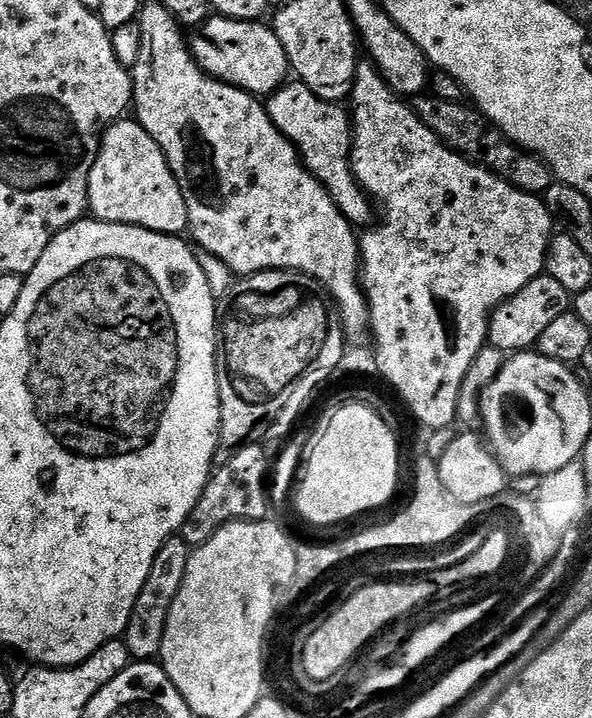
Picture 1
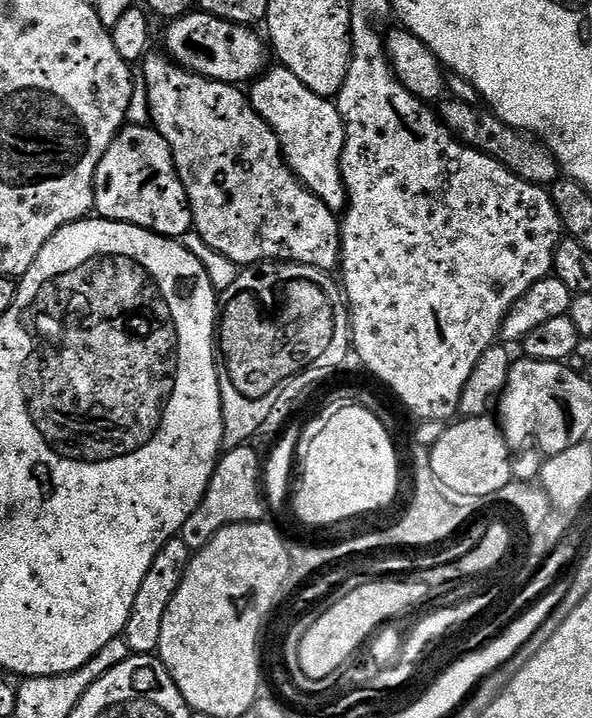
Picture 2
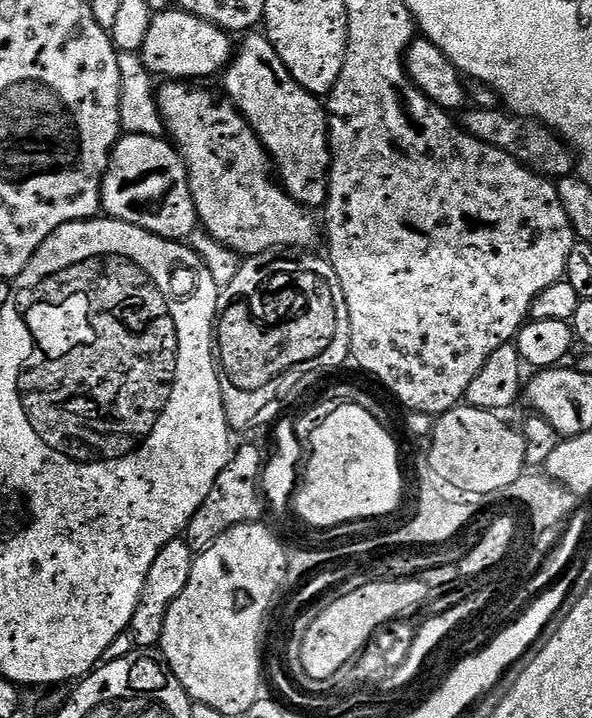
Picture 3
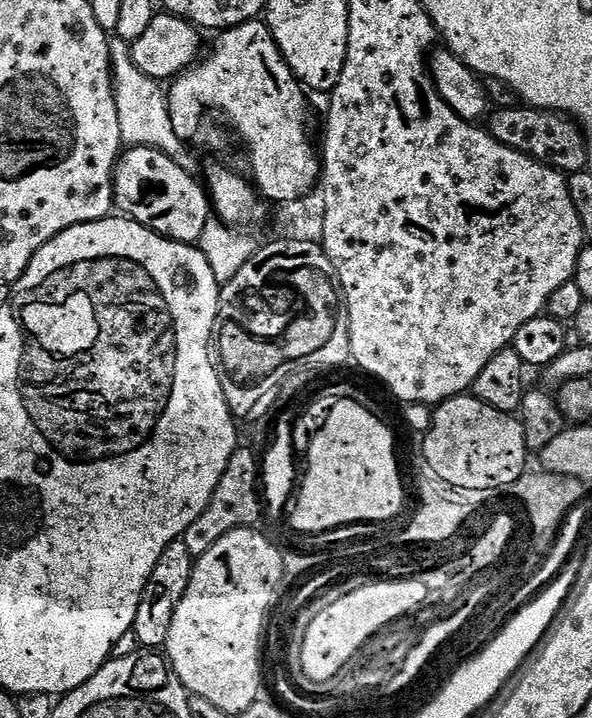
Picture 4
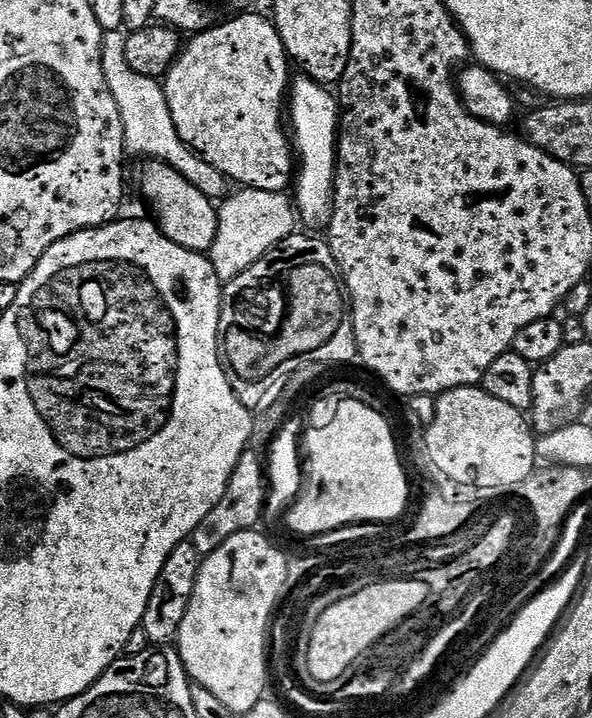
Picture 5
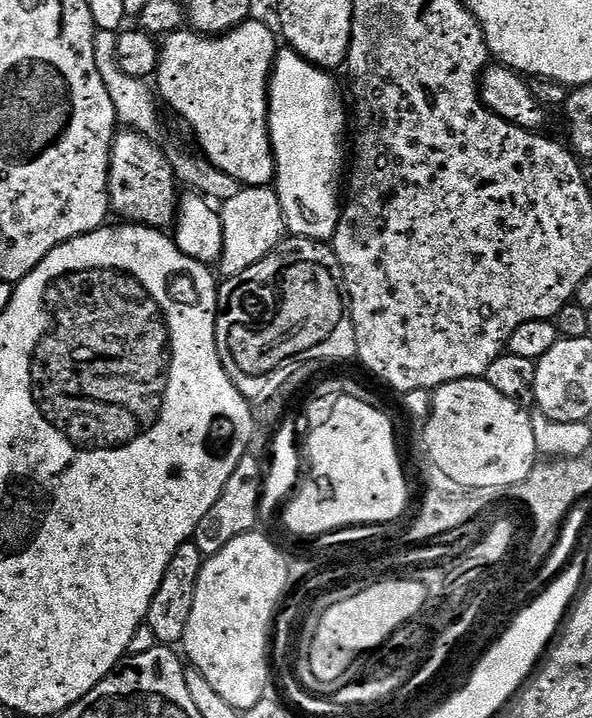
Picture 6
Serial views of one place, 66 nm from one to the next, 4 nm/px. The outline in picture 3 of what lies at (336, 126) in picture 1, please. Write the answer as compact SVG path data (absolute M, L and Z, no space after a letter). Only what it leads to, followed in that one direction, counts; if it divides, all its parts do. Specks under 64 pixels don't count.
M248 34L243 37L244 49L235 53L234 59L228 65L226 71L223 73L222 81L224 80L224 88L227 99L231 101L235 107L240 109L240 112L248 119L248 124L256 131L256 136L264 143L264 148L267 149L269 157L274 161L275 167L278 169L278 179L283 188L291 194L293 200L297 203L303 204L309 210L316 210L316 207L327 205L328 202L328 179L330 169L332 167L332 149L330 147L330 116L326 111L325 105L321 103L317 97L313 96L311 92L307 92L300 83L292 77L290 70L282 62L282 58L276 52L275 46L268 40L267 35L260 34L260 36L252 36L256 34Z

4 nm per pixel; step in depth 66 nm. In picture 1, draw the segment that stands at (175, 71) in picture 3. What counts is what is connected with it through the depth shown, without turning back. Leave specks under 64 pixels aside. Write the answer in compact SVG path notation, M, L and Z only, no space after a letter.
M213 15L213 20L208 20L200 28L196 37L191 37L190 47L200 65L209 76L223 80L225 84L232 84L244 92L250 92L257 97L264 98L284 87L290 76L288 55L280 41L277 29L267 28L264 22L254 20L229 20L227 16Z

